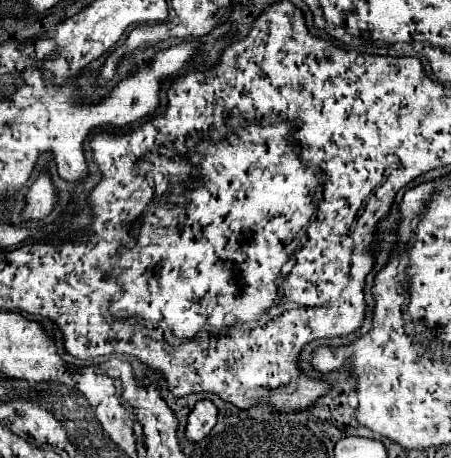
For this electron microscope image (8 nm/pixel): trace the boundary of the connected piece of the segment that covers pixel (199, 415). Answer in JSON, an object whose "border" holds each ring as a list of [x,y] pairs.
{"border":[[[201,400],[195,404],[195,408],[187,418],[185,434],[189,440],[199,442],[211,432],[215,422],[217,422],[217,406],[211,400]]]}

